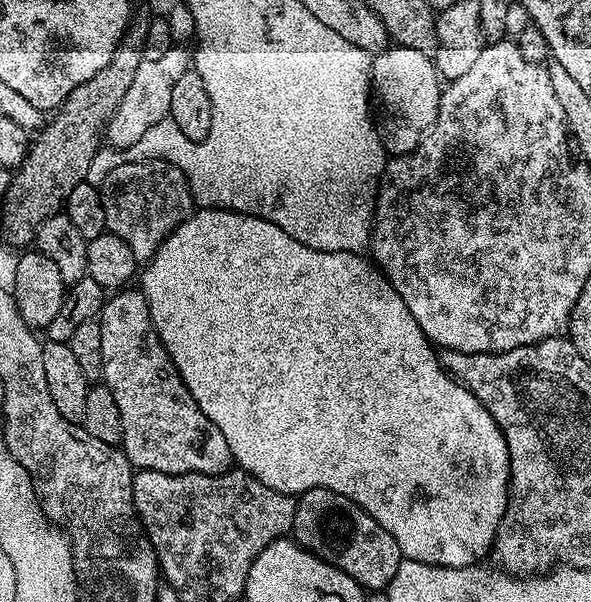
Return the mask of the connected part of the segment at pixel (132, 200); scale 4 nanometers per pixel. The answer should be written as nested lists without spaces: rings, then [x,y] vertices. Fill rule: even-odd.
[[[141,158],[135,162],[118,164],[98,190],[107,234],[122,237],[138,261],[147,261],[156,256],[156,250],[170,238],[174,228],[192,214],[194,196],[188,188],[188,178],[173,163]]]

